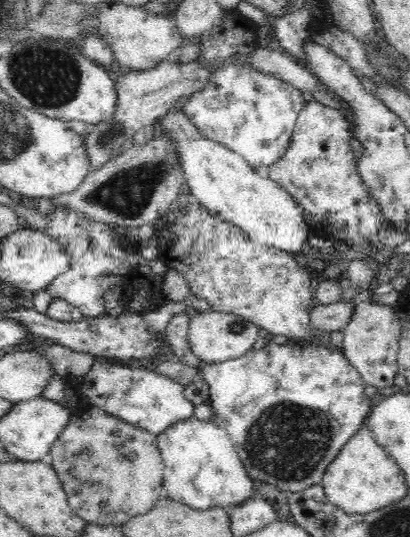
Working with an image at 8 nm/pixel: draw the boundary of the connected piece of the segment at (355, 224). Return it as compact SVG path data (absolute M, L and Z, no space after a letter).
M317 100L305 101L296 119L289 149L277 163L271 165L266 175L293 193L293 198L301 204L301 208L305 208L305 212L312 215L312 223L316 225L316 237L354 243L352 248L368 253L375 249L366 245L360 247L360 245L373 241L378 242L377 235L382 223L381 214L377 213L378 208L370 202L366 188L362 186L361 179L355 170L354 151L349 148L351 136L353 135L349 132L349 122L343 116L343 112L323 105Z

